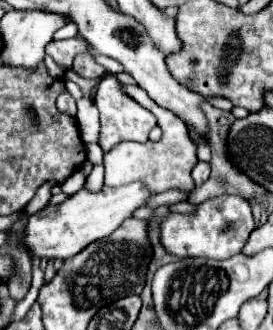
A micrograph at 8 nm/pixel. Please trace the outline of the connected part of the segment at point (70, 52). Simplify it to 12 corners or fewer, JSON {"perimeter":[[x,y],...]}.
{"perimeter":[[82,39],[52,41],[46,47],[62,69],[72,69],[72,59],[88,51]]}

